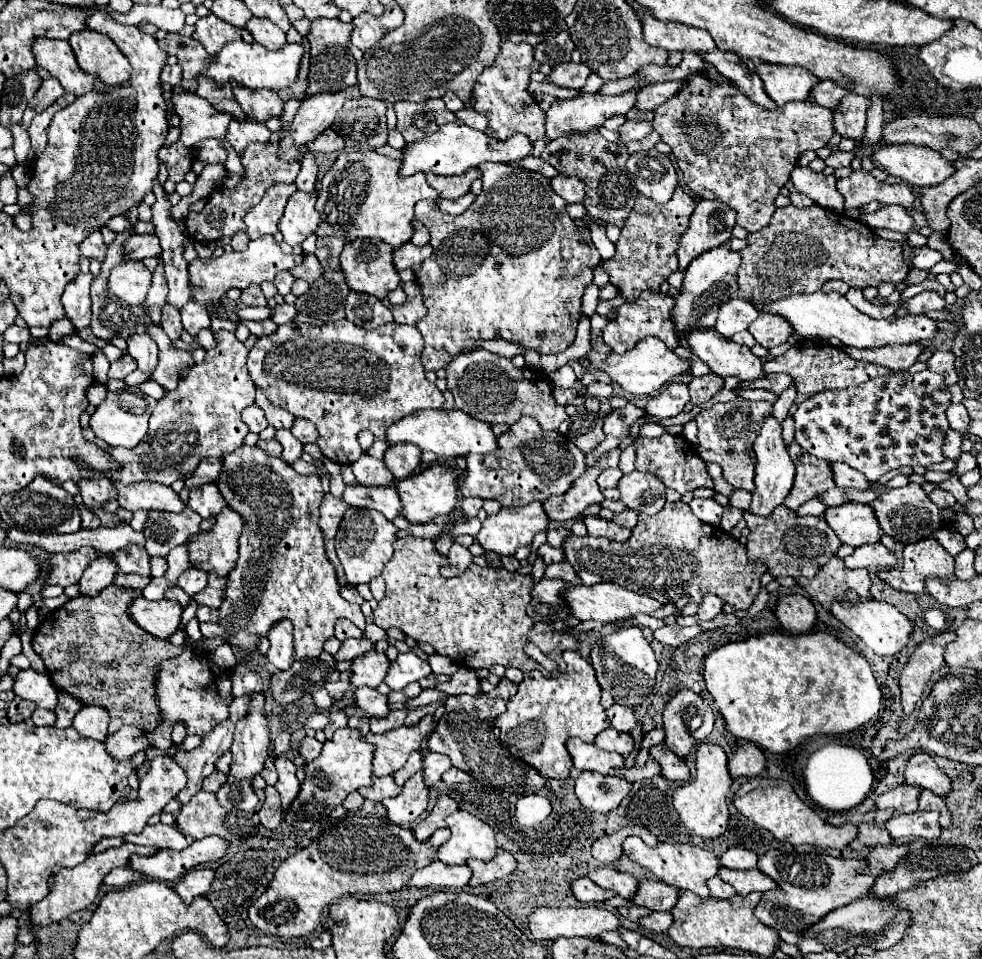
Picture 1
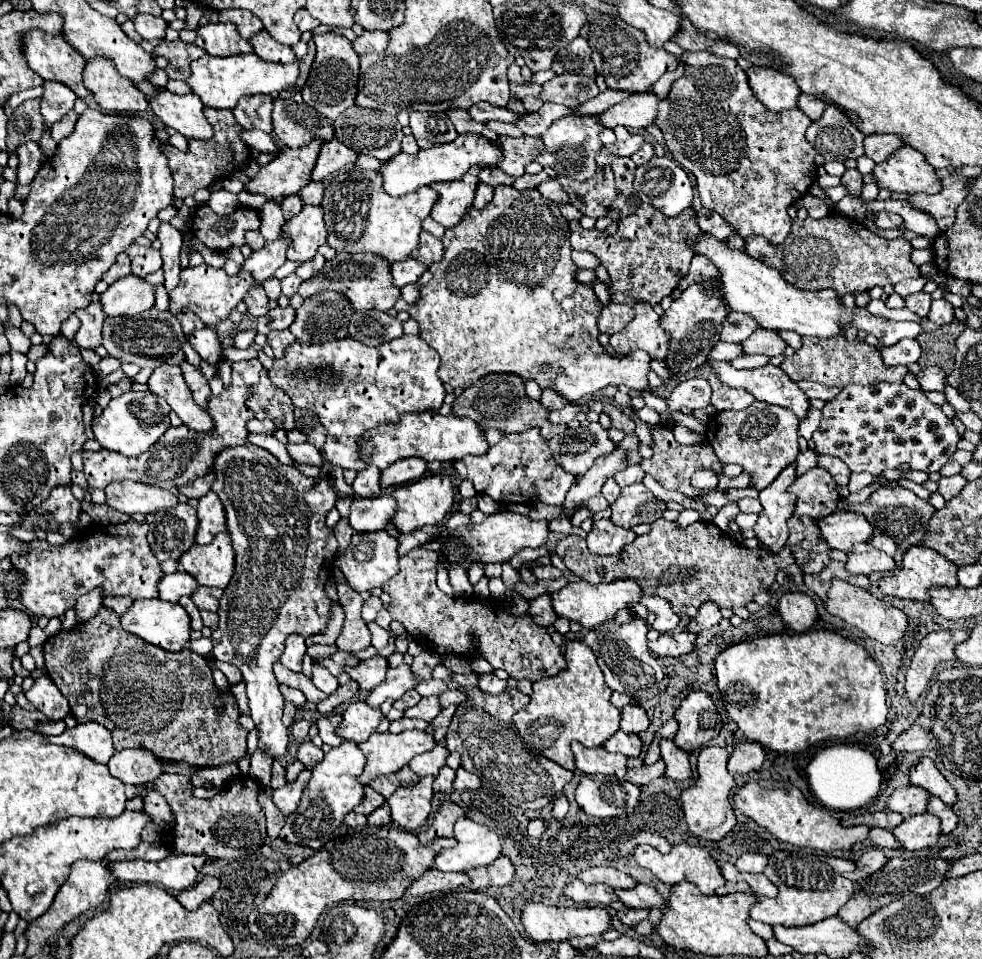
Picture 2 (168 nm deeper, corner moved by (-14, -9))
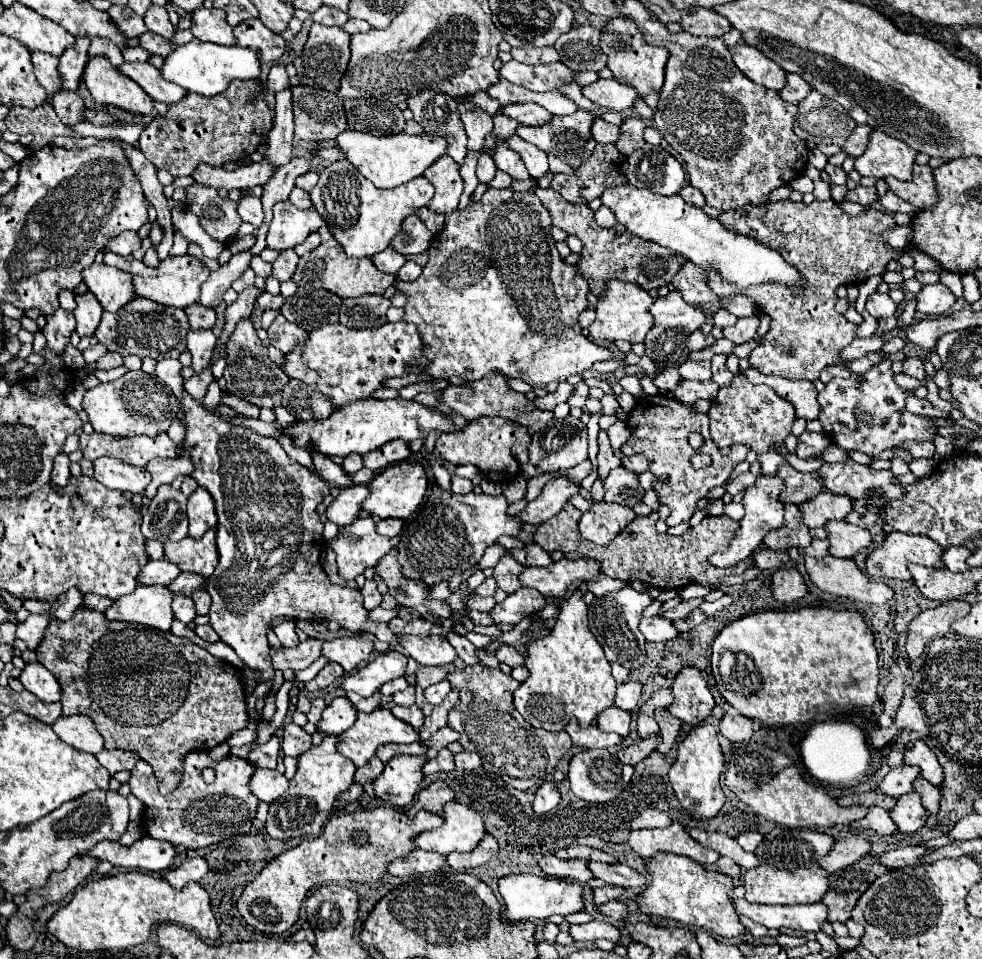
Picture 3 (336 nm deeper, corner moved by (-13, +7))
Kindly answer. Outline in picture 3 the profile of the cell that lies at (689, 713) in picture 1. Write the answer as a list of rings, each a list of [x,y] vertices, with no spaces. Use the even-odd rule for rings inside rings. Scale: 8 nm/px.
[[[683,668],[673,682],[673,704],[669,712],[689,726],[699,726],[715,708],[715,700],[699,668]]]

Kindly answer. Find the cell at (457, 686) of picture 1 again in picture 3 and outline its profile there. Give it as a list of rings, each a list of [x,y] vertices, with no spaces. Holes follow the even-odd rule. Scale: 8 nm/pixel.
[[[441,680],[441,682],[431,684],[429,688],[425,688],[425,698],[427,698],[427,702],[431,702],[433,706],[437,706],[437,704],[445,698],[445,694],[447,694],[449,690],[451,690],[449,680]]]

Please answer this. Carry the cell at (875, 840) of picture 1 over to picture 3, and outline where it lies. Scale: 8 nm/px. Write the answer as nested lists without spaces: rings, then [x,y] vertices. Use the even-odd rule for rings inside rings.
[[[869,808],[869,812],[867,812],[867,816],[865,816],[865,820],[863,820],[865,824],[867,824],[867,828],[869,830],[873,830],[873,832],[877,832],[879,836],[885,836],[885,834],[893,834],[895,830],[897,830],[897,826],[895,826],[895,822],[891,820],[891,816],[889,816],[889,812],[887,810],[883,810],[883,808]]]

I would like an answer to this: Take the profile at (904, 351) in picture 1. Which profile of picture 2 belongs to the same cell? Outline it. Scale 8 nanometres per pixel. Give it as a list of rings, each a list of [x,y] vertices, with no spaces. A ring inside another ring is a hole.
[[[904,338],[904,340],[900,340],[900,342],[892,344],[892,346],[884,346],[880,350],[882,362],[886,366],[898,366],[898,364],[906,366],[910,362],[918,362],[920,352],[922,352],[920,344],[916,340],[910,340],[910,338]]]

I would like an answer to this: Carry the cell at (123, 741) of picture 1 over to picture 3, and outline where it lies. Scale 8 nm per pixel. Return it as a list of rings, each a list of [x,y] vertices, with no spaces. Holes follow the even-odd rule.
[[[103,750],[97,754],[97,760],[111,772],[119,772],[119,770],[131,770],[137,764],[137,752],[129,752],[129,750]]]

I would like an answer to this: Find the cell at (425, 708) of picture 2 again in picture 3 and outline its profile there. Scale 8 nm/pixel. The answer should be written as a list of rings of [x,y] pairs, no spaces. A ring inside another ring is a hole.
[[[409,686],[407,690],[397,692],[397,694],[393,696],[393,702],[395,702],[395,704],[403,704],[403,706],[411,706],[411,704],[415,702],[415,688]]]

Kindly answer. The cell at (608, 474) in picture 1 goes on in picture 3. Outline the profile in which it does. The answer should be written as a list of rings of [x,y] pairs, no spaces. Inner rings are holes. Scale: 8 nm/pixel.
[[[633,454],[633,456],[623,456],[623,458],[621,458],[621,464],[623,464],[625,468],[629,468],[629,470],[637,472],[637,474],[641,474],[641,472],[649,470],[649,460],[647,460],[645,456],[641,456],[641,454]]]

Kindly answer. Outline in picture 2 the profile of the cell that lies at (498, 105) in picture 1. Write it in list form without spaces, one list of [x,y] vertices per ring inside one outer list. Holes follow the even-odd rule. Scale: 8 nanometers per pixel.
[[[520,136],[520,138],[500,138],[504,158],[498,162],[498,168],[514,178],[524,174],[524,166],[534,162],[534,158],[542,150],[542,140],[532,136]]]

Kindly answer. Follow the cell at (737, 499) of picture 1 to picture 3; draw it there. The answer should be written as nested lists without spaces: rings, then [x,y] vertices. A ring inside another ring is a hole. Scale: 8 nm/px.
[[[745,472],[745,474],[739,474],[737,478],[733,478],[727,486],[725,486],[725,490],[731,494],[731,496],[735,496],[735,494],[739,494],[739,492],[745,492],[749,486],[753,486],[755,484],[755,476],[751,474],[751,472]]]

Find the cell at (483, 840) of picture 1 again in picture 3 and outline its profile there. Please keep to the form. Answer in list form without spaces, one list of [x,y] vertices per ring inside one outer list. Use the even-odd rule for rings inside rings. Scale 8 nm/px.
[[[449,802],[445,804],[445,822],[441,828],[437,830],[429,830],[423,832],[421,836],[417,836],[417,848],[421,850],[431,850],[431,852],[439,852],[439,854],[451,854],[451,852],[471,852],[473,848],[477,848],[477,844],[485,838],[485,824],[479,812],[475,812],[473,808],[461,804],[461,802]]]

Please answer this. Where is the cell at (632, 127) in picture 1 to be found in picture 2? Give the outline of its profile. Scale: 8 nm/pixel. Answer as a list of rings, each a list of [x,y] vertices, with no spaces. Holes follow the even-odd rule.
[[[632,134],[626,142],[614,142],[614,144],[606,144],[604,148],[616,156],[632,156],[642,144],[646,142],[646,138],[642,134]]]

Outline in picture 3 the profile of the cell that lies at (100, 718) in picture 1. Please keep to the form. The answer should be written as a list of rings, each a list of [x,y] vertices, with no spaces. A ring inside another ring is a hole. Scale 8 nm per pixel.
[[[85,714],[61,716],[53,724],[53,730],[57,732],[57,736],[63,742],[69,742],[69,746],[73,746],[73,748],[77,748],[81,752],[97,754],[97,752],[101,752],[105,748],[103,736],[99,734],[93,720],[89,716],[85,716]]]

